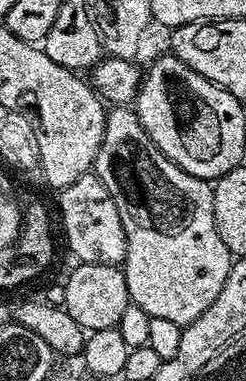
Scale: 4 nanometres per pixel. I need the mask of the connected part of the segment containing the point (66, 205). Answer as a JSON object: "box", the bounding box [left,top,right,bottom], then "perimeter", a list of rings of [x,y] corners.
{"box":[57,172,125,266],"perimeter":[[[96,172],[83,174],[75,183],[60,190],[57,205],[61,208],[61,225],[65,228],[65,241],[69,249],[86,265],[120,266],[125,259],[125,232],[119,219],[119,207],[111,199],[111,191],[103,187]]]}

